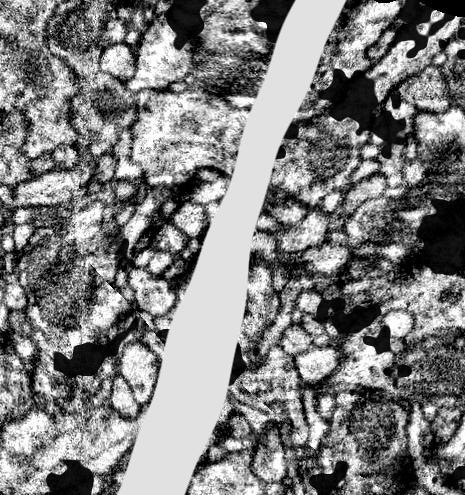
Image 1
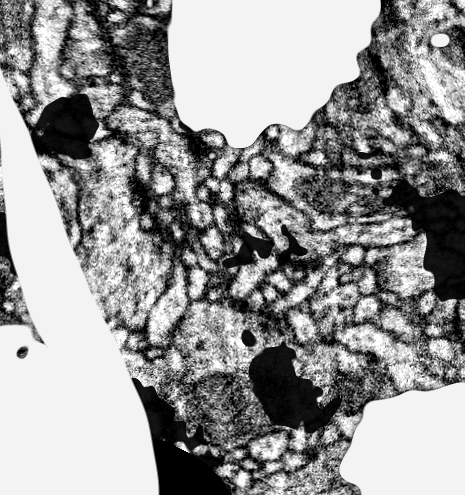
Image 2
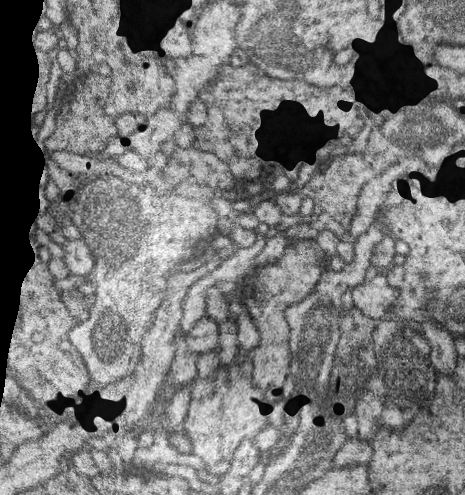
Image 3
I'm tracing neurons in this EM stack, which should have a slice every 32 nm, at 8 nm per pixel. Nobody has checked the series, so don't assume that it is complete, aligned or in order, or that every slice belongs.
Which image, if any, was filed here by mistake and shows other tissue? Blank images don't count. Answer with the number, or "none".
none

